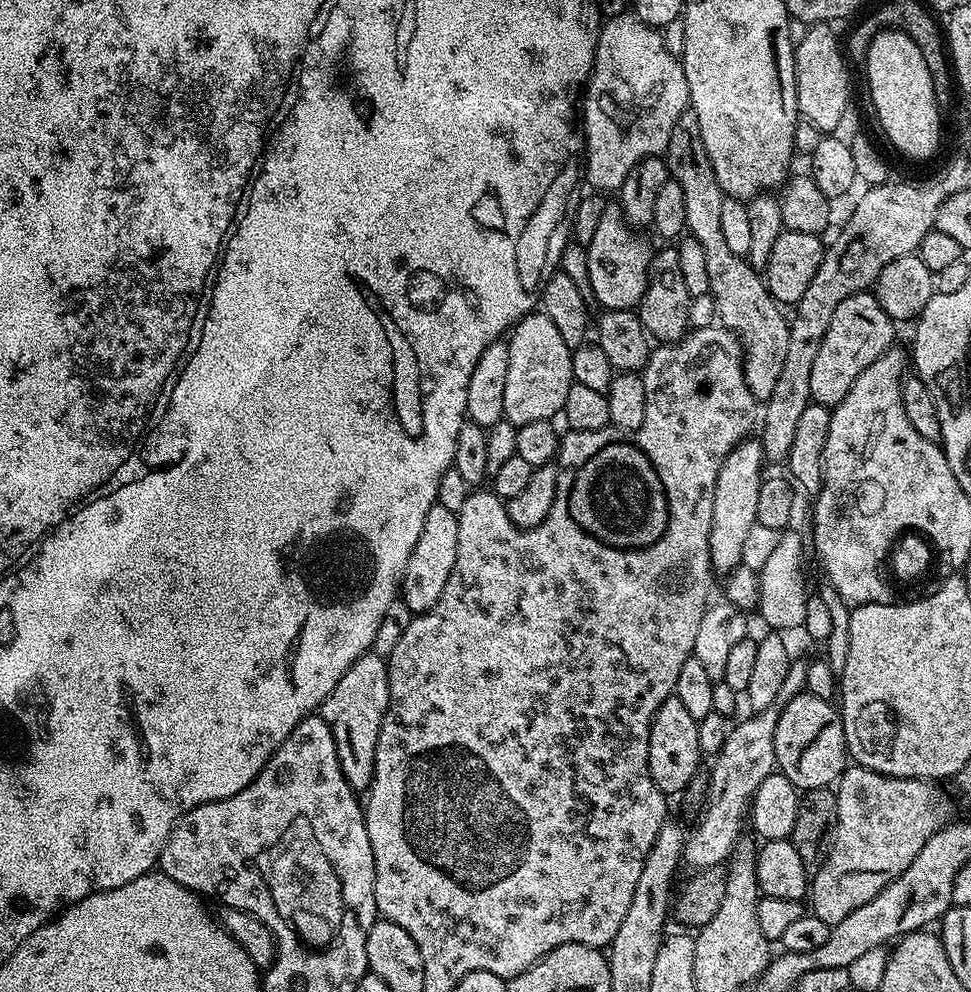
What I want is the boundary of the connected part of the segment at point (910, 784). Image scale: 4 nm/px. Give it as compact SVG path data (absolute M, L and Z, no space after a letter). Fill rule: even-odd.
M845 767L834 788L838 802L836 824L832 828L824 862L810 880L811 915L830 925L837 924L846 918L846 914L854 914L858 906L866 906L870 898L880 893L882 880L884 884L894 882L894 878L898 878L898 874L902 874L902 870L914 862L918 850L926 846L928 839L953 819L952 808L940 788L943 787L939 783L930 780L883 776L869 768ZM880 872L888 873L880 880Z

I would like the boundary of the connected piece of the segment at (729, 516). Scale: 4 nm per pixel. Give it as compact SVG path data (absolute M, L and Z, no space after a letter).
M749 438L742 441L722 462L722 470L718 470L718 482L714 490L714 514L712 515L712 525L710 526L710 554L712 555L712 566L717 573L727 574L733 572L741 564L742 546L745 545L750 528L757 523L757 503L758 492L761 481L766 476L766 469L763 446L759 439Z

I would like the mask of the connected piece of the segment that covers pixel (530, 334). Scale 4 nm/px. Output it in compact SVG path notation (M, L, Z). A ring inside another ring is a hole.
M533 310L514 325L506 343L510 354L510 371L506 374L506 399L502 401L504 419L521 428L526 426L526 422L559 417L574 381L572 349L562 342L554 322L550 322L543 310Z

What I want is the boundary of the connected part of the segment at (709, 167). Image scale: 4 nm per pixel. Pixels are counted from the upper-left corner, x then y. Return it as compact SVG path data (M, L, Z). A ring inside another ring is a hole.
M691 110L684 112L678 122L674 122L666 163L669 177L678 186L682 186L687 235L702 246L706 257L706 270L710 273L710 292L716 303L717 321L740 339L740 348L744 352L744 381L756 401L765 402L773 393L774 386L781 377L782 366L785 365L790 320L787 315L784 317L785 309L768 293L763 275L753 270L745 257L731 253L726 247L721 225L725 195L718 186L714 166L706 154L702 129L698 126L698 114Z

